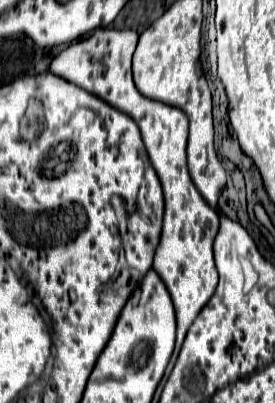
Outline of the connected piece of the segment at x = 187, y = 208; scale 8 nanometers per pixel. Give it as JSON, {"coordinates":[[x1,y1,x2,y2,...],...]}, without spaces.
{"coordinates":[[99,28,95,30,89,38,83,38,71,46,67,46,65,50,61,50,57,54,57,58,53,58,51,62,51,72,77,84,79,88,85,88,87,92,99,96,101,100,105,100,107,104,115,106,117,110,123,110,125,114,129,114,143,136,149,160,163,184,163,194,165,194,165,218,163,218,163,234,161,234,161,242,157,246,157,254,155,254,155,262,153,262,153,270,159,274,159,278,165,282,173,306,175,306,175,314,177,314,177,344,175,344,175,354,177,356,183,338,189,330,189,326,193,324,193,320,197,318,197,314,201,312,201,308,209,302,209,298,213,296,215,288,217,288,219,275,215,262,213,262,213,240,215,234,219,230,219,214,203,200,203,196,195,190,195,184,191,182,189,170,187,170,187,138,189,138,189,122,185,112,181,112,179,108,167,106,163,102,157,100,149,100,145,96,139,94,139,90,133,84,133,76,131,76,131,56,137,48,137,40,139,40,139,32,135,30,115,30,115,28]]}

